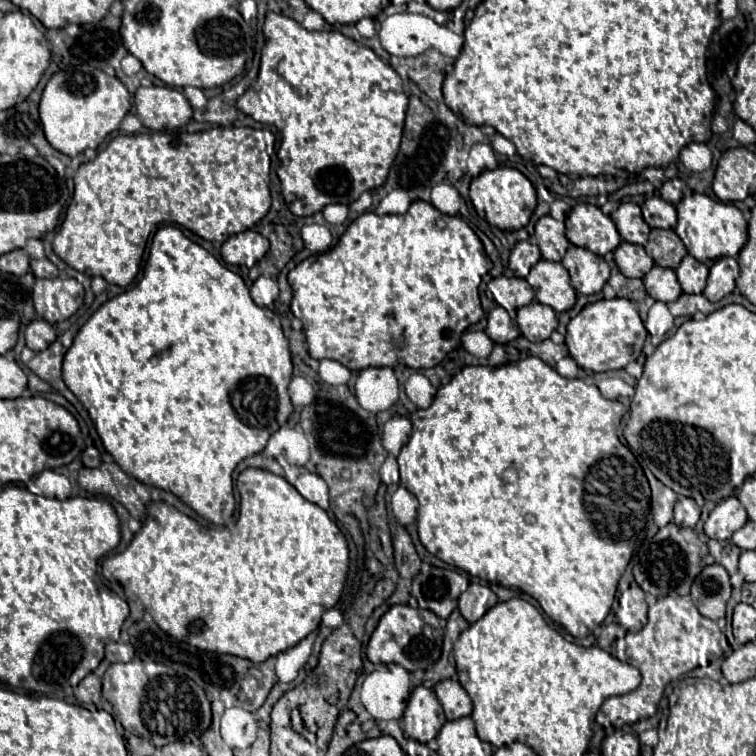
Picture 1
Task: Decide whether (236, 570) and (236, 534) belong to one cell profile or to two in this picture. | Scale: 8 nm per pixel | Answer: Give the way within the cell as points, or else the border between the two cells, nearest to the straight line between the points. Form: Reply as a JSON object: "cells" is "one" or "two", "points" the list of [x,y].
{"cells":"one","points":[[236,552]]}

